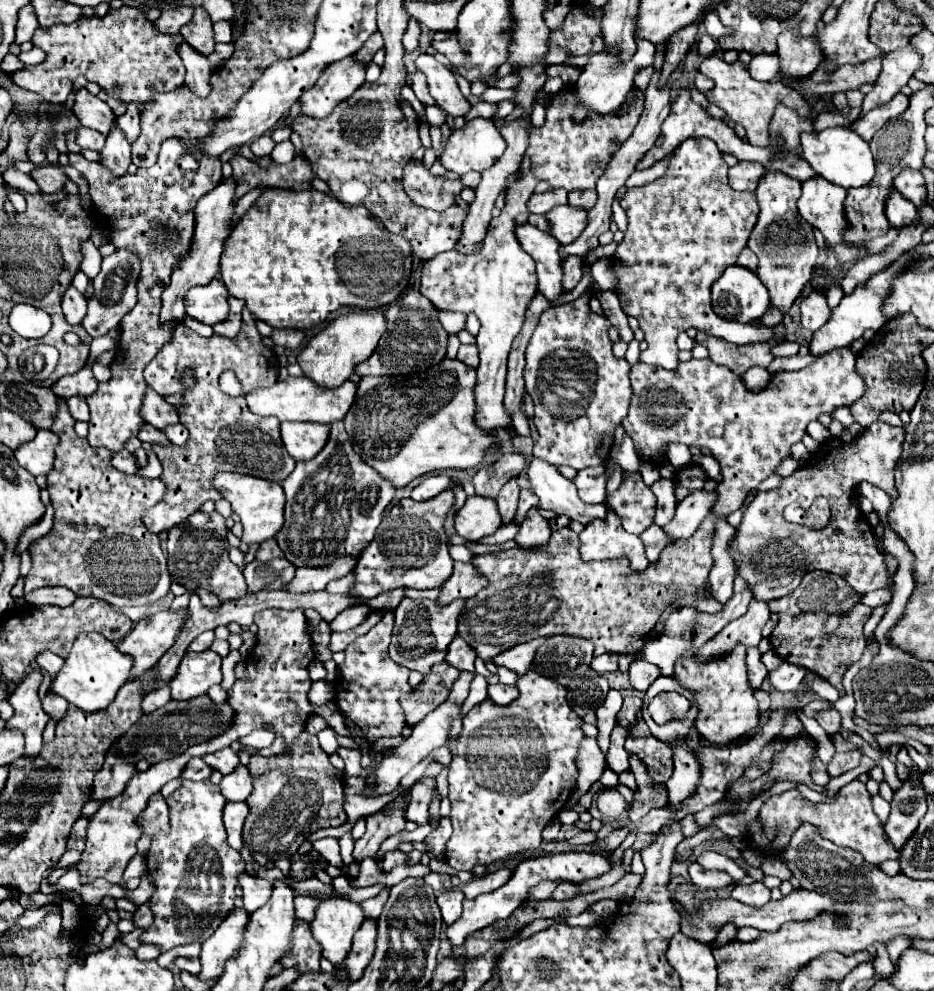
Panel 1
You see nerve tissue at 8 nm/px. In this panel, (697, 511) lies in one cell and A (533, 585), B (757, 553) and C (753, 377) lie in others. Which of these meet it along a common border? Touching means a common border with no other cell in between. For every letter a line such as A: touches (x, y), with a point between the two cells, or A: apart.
A: touches (693, 532)
B: apart
C: apart

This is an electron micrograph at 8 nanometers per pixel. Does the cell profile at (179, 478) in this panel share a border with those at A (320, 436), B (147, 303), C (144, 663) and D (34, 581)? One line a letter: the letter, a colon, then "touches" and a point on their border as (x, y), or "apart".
A: touches (284, 443)
B: touches (156, 353)
C: apart
D: touches (153, 506)

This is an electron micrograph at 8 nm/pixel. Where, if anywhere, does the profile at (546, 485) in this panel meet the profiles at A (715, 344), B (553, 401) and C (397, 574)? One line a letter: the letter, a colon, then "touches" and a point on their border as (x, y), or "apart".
A: apart
B: touches (545, 460)
C: apart

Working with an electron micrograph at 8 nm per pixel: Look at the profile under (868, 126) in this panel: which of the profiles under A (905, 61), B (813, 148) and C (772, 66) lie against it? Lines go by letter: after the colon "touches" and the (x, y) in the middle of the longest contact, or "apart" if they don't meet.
A: touches (880, 103)
B: touches (858, 135)
C: apart

